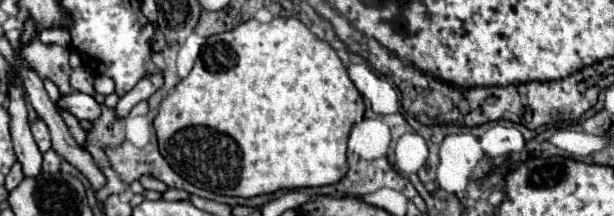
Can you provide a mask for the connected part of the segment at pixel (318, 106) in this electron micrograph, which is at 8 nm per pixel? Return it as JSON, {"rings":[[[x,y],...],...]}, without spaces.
{"rings":[[[272,18],[268,24],[262,24],[258,20],[248,20],[240,24],[238,28],[230,32],[222,32],[216,36],[210,36],[206,44],[200,50],[200,56],[192,68],[192,72],[180,80],[170,96],[166,96],[160,104],[160,112],[154,120],[154,130],[158,136],[160,144],[160,154],[164,160],[172,166],[176,174],[182,174],[186,182],[222,194],[222,196],[242,196],[242,198],[252,198],[260,194],[272,194],[276,190],[288,190],[288,188],[310,188],[310,186],[326,186],[338,182],[346,170],[346,142],[350,136],[350,130],[355,123],[363,119],[365,105],[360,92],[352,84],[352,80],[346,74],[346,68],[342,60],[338,58],[336,50],[324,42],[318,40],[298,18]]]}

